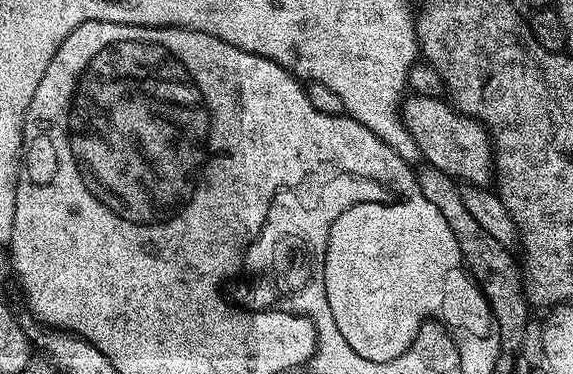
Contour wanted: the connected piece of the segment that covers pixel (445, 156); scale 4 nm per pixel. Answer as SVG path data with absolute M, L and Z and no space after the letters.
M412 95L402 107L402 116L410 135L414 135L414 149L425 157L431 168L442 171L457 183L468 187L488 187L494 181L494 146L485 126L460 112L447 100Z

